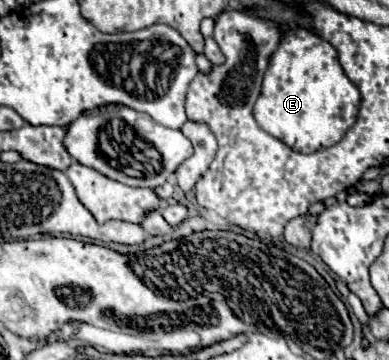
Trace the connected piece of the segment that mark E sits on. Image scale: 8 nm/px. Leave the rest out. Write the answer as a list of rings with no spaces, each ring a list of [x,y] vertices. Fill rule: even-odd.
[[[283,28],[253,108],[257,124],[291,150],[309,154],[337,144],[355,124],[359,104],[359,88],[345,76],[335,48],[307,28]]]

